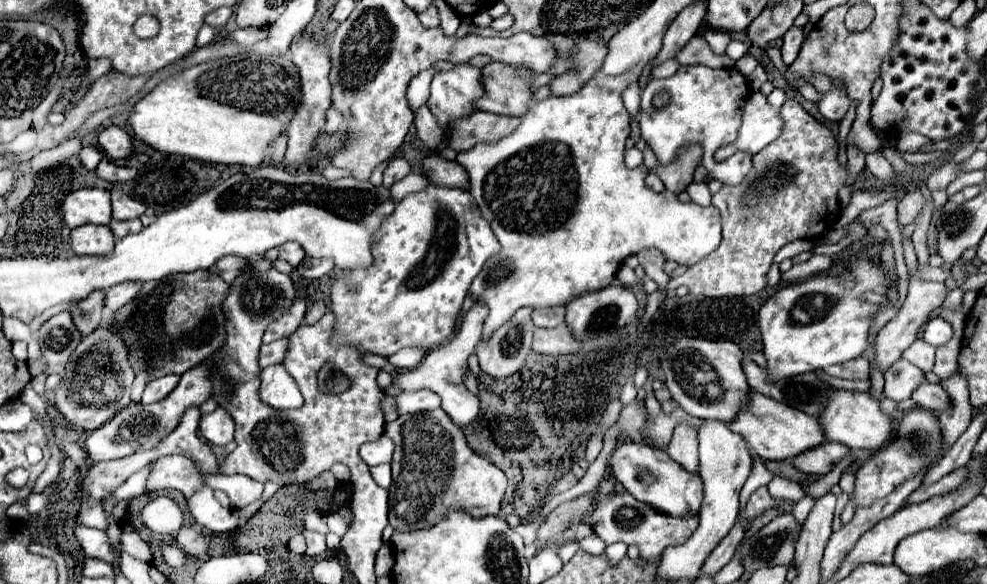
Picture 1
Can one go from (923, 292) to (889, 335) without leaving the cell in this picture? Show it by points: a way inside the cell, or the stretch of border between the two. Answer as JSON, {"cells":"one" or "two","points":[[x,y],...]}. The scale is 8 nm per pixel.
{"cells":"one","points":[[905,314]]}

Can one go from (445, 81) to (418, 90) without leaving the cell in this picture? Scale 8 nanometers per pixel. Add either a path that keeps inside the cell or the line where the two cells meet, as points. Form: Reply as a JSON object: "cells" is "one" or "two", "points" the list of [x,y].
{"cells":"two","points":[[427,104],[427,101],[430,99],[430,86],[433,77],[439,72]]}

